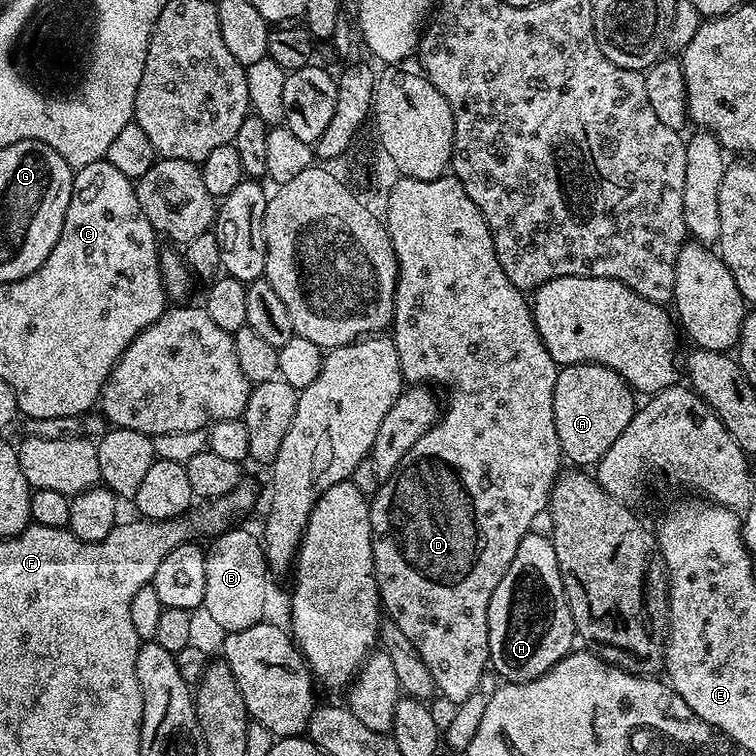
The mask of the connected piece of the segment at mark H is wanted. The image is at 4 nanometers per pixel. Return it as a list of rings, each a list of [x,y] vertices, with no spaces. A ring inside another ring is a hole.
[[[539,530],[527,532],[518,546],[518,554],[514,554],[514,562],[510,562],[510,570],[506,570],[506,574],[502,574],[502,582],[498,582],[498,587],[494,590],[494,598],[490,598],[490,606],[488,607],[488,659],[490,661],[491,671],[493,673],[496,671],[501,676],[499,678],[501,681],[510,684],[521,684],[522,682],[537,680],[542,674],[546,674],[551,670],[562,657],[573,651],[575,644],[572,643],[575,640],[578,640],[576,623],[570,614],[570,606],[568,605],[568,599],[562,586],[562,574],[558,570],[558,558],[556,557],[556,551],[554,550],[552,541],[545,533],[543,536]]]

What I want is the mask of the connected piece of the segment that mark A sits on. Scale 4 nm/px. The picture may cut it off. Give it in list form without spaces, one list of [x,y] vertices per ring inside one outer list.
[[[566,364],[556,373],[554,382],[554,430],[558,430],[561,453],[573,460],[576,466],[595,466],[600,459],[618,442],[622,430],[630,426],[632,415],[636,413],[638,400],[633,389],[623,376],[601,364]]]

